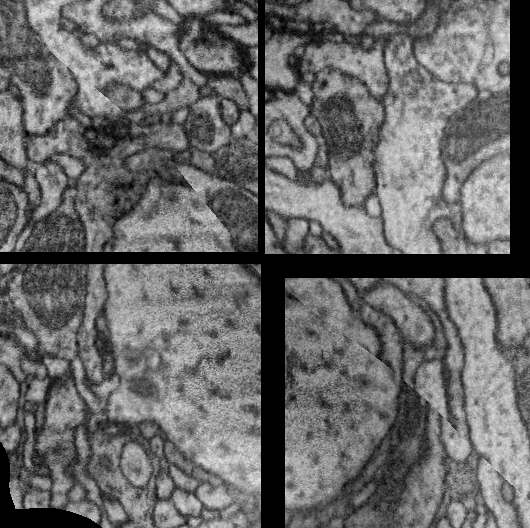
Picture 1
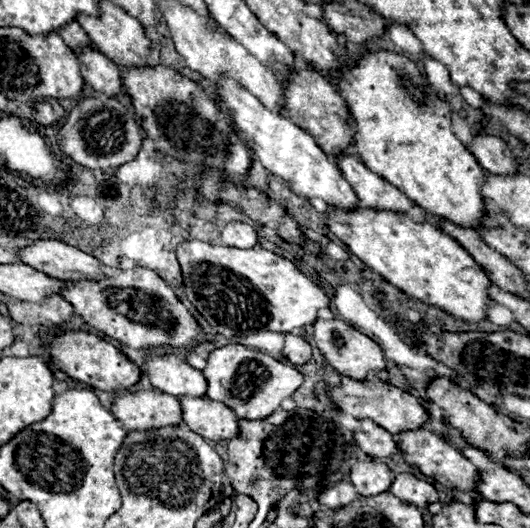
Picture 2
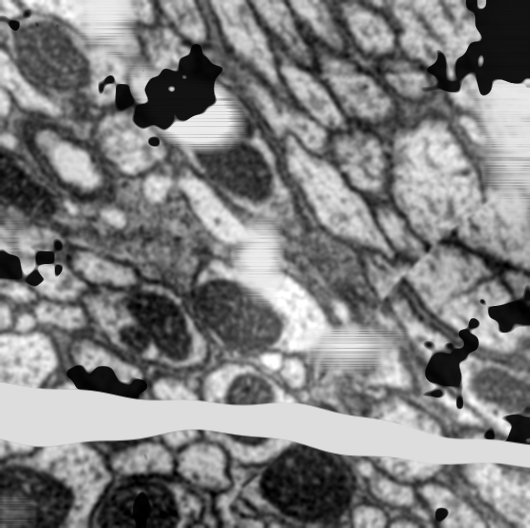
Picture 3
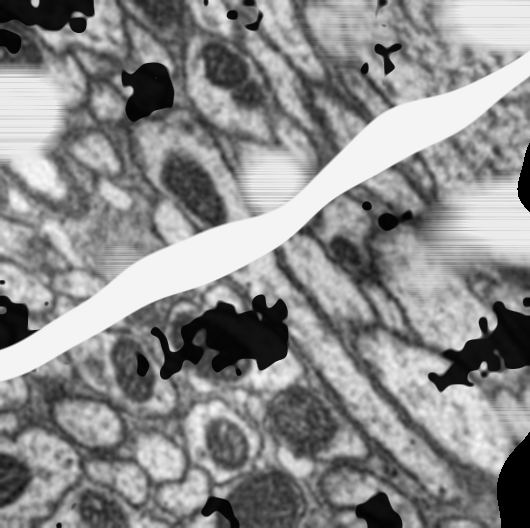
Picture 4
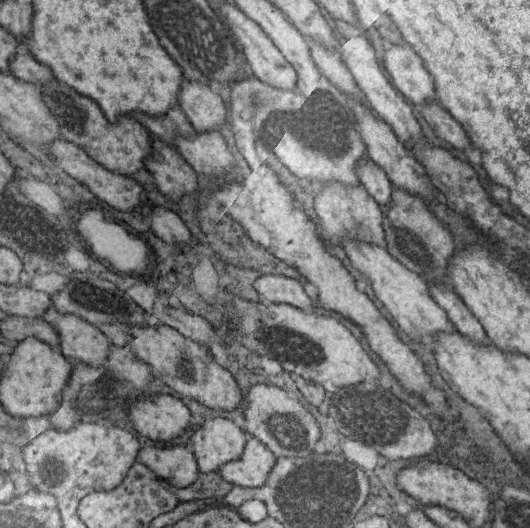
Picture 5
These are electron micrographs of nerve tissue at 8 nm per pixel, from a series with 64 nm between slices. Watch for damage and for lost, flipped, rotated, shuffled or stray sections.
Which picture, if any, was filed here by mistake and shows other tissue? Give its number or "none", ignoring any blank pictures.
1

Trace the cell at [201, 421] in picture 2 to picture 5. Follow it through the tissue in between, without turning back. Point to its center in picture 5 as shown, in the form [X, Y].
[252, 471]

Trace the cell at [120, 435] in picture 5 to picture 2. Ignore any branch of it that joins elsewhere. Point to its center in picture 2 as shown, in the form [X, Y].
[66, 464]

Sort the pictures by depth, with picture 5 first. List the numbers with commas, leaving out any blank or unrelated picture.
5, 4, 3, 2

